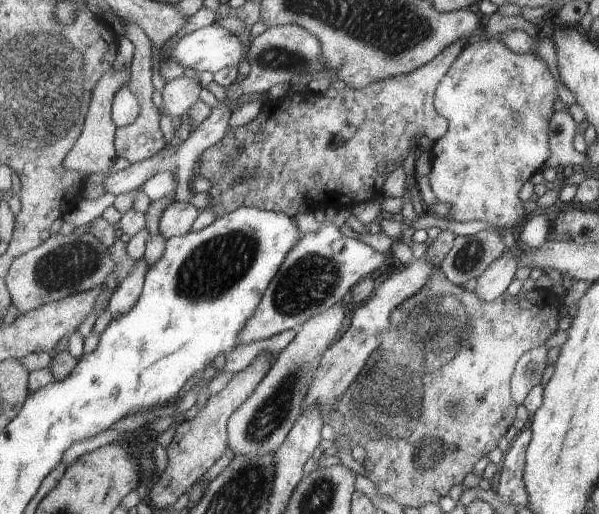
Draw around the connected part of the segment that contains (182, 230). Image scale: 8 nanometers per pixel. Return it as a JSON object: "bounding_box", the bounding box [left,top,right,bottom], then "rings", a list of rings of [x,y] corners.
{"bounding_box":[159,199,201,239],"rings":[[[177,199],[163,211],[159,222],[160,233],[166,239],[185,236],[193,231],[193,225],[201,213],[193,203]]]}

